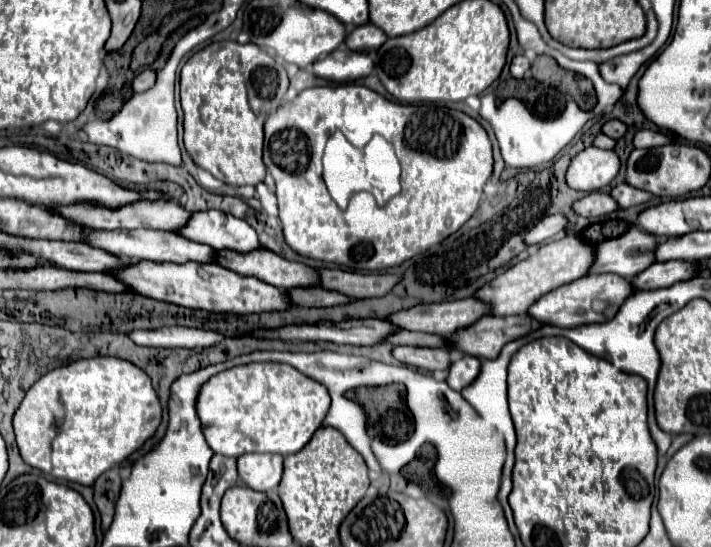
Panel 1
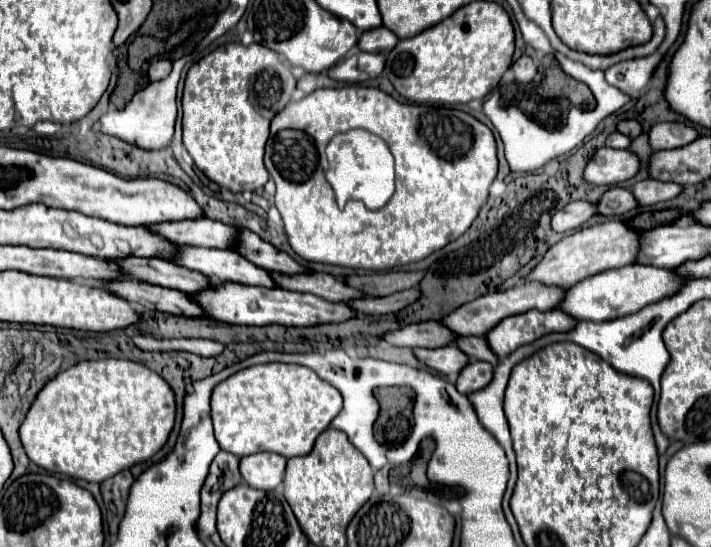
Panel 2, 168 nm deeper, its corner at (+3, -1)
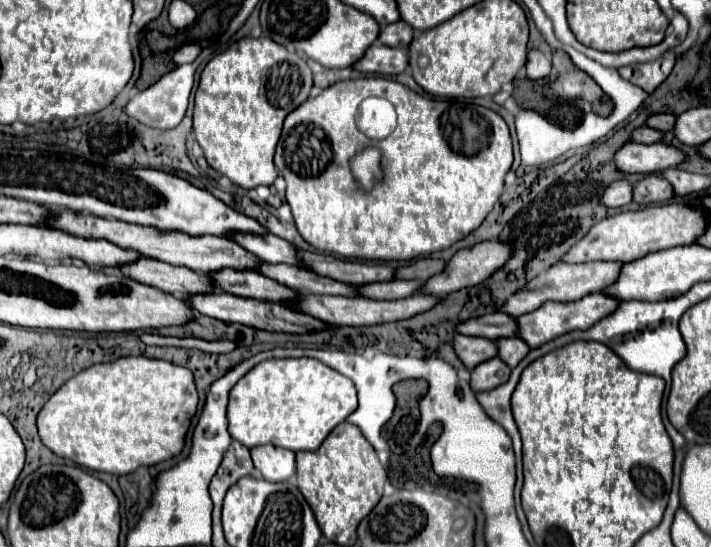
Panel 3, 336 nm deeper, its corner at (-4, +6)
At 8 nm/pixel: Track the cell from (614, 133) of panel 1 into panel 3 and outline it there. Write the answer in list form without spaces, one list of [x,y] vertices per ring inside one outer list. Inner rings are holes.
[[[654,114],[646,120],[646,126],[654,128],[654,130],[660,130],[660,132],[666,132],[674,126],[674,114]]]

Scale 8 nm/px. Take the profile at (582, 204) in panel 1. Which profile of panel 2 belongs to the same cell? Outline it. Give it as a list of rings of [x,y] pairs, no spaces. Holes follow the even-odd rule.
[[[613,187],[613,189],[605,191],[597,203],[597,209],[601,215],[623,215],[637,207],[639,207],[639,203],[637,203],[635,195],[623,187]]]

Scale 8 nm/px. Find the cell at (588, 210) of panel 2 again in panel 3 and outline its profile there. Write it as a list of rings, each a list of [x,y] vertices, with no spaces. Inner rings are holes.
[[[616,180],[600,196],[600,204],[606,208],[620,208],[630,204],[630,198],[632,198],[632,184],[628,180]]]

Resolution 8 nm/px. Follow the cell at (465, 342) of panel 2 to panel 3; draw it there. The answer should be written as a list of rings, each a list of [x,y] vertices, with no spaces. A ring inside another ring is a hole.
[[[516,336],[496,340],[496,344],[498,344],[498,358],[502,358],[510,368],[514,368],[528,354],[528,350],[530,350],[526,346],[526,342],[518,340]]]

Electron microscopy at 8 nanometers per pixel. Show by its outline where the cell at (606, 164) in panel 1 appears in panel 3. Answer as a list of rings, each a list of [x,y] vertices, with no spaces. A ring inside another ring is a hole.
[[[626,142],[622,148],[616,150],[614,164],[620,172],[626,174],[652,174],[678,166],[682,158],[684,154],[680,150],[676,150],[674,146],[666,146],[662,142],[650,146],[638,142]]]

